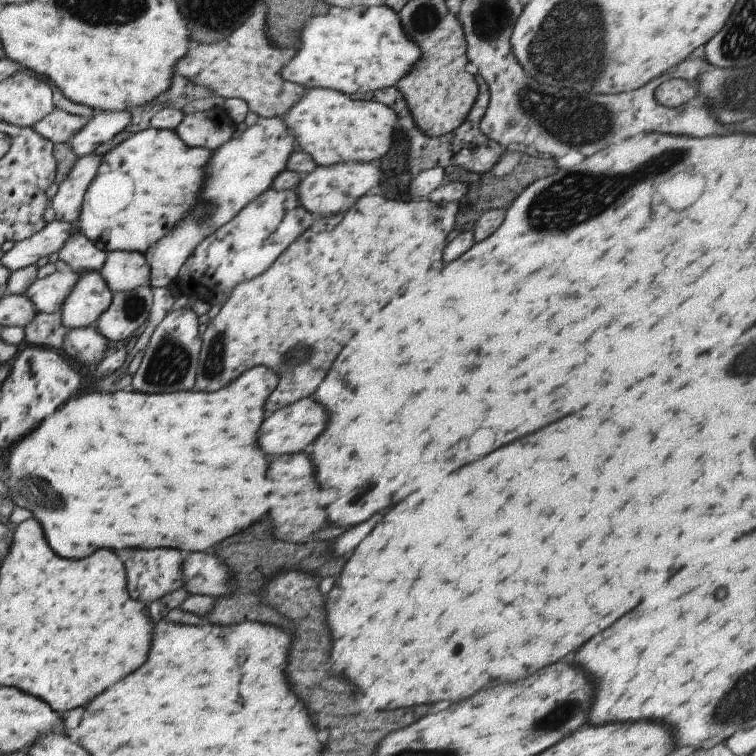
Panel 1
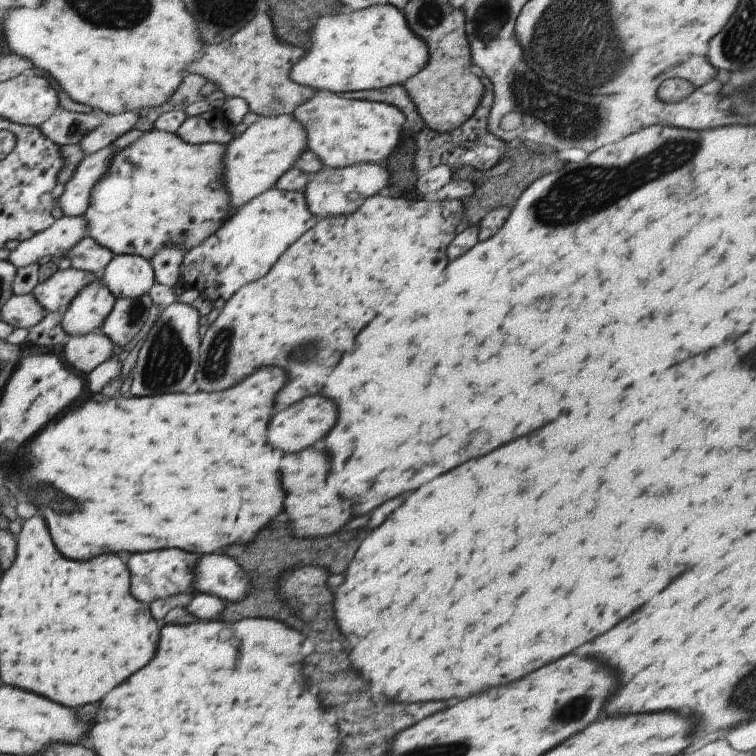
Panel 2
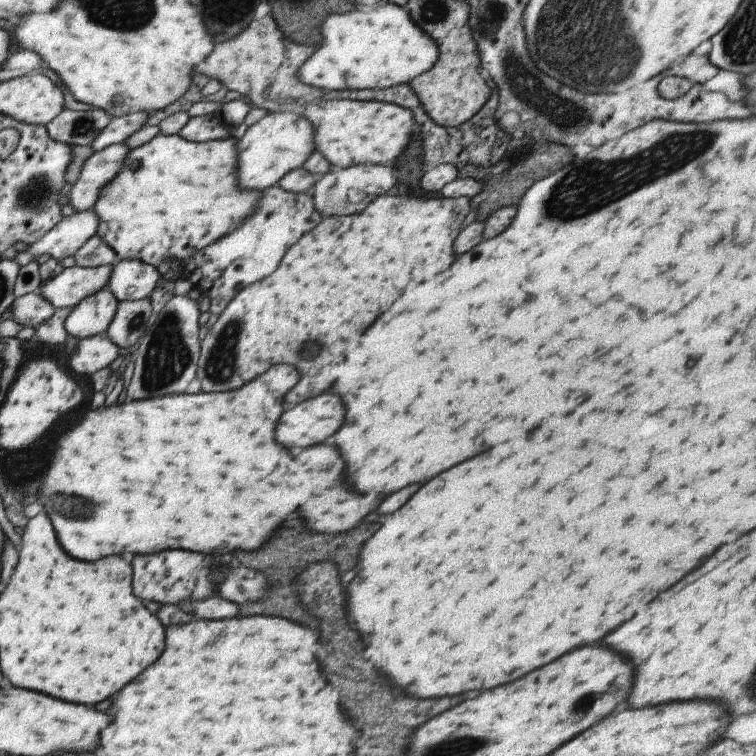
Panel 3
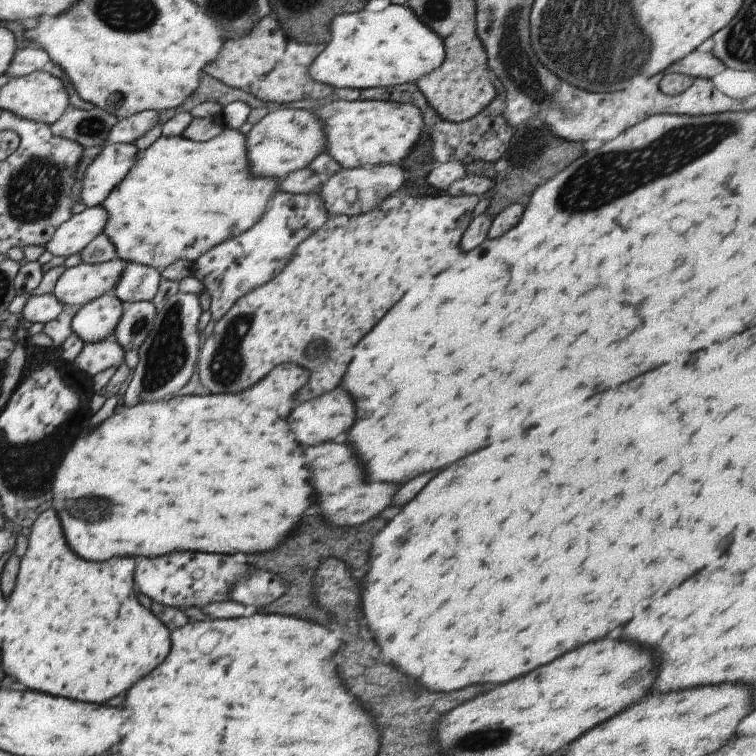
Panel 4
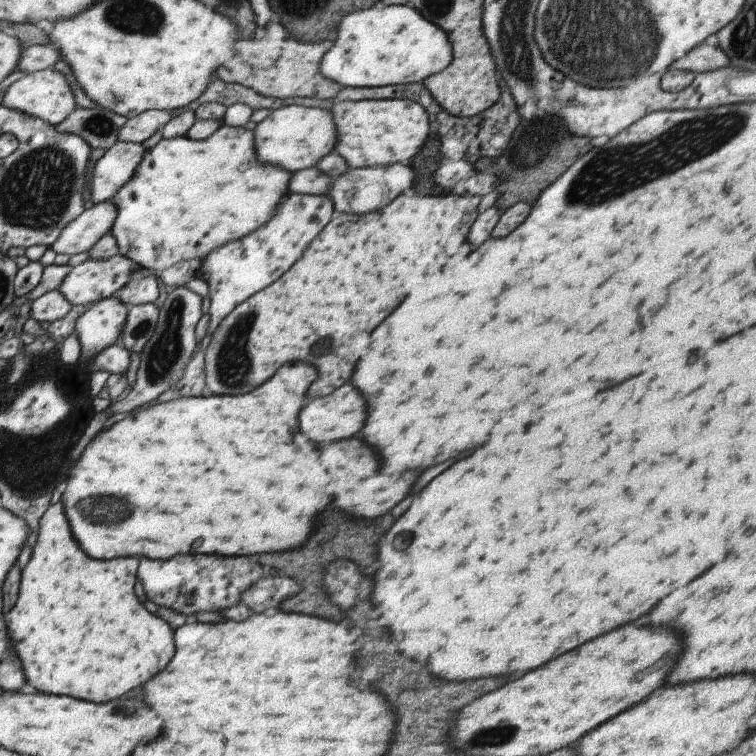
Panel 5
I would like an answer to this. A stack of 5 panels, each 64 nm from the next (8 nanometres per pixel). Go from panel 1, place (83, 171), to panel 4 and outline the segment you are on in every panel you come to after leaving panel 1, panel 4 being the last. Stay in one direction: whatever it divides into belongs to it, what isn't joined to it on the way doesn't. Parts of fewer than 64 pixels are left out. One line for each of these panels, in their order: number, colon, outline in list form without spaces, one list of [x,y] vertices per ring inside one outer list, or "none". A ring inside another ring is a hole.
2: [[[113,146],[103,148],[95,154],[83,156],[75,174],[65,184],[65,190],[63,190],[61,198],[55,200],[55,206],[59,206],[63,210],[65,218],[83,216],[87,212],[89,202],[91,202],[91,190],[109,172],[111,160],[115,156],[117,156],[117,150]]]
3: [[[111,144],[85,160],[77,182],[67,194],[67,204],[71,204],[77,212],[91,210],[107,184],[111,184],[119,172],[123,170],[123,162],[131,148],[125,144]]]
4: [[[133,144],[103,146],[103,152],[89,164],[81,180],[83,188],[79,202],[83,202],[87,208],[101,206],[111,190],[115,190],[127,172],[131,172],[137,152],[139,150]]]

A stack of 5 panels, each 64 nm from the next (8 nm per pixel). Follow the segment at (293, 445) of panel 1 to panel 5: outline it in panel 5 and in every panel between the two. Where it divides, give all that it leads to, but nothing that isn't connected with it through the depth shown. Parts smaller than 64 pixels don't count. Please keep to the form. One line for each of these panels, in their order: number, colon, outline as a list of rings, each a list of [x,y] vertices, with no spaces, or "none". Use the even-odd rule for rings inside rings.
2: [[[319,394],[307,396],[301,402],[273,414],[273,418],[267,426],[267,440],[275,448],[281,448],[281,452],[299,452],[303,448],[313,446],[317,440],[321,440],[335,424],[335,418],[337,418],[337,408],[331,400],[327,400]]]
3: [[[327,390],[325,394],[319,394],[315,398],[297,404],[295,408],[285,408],[275,430],[275,440],[287,448],[305,448],[305,446],[319,444],[341,426],[343,414],[345,414],[345,406],[341,404],[339,396]]]
4: [[[337,386],[335,390],[331,390],[319,398],[313,398],[305,404],[295,404],[293,412],[287,418],[287,424],[293,430],[295,440],[299,440],[299,444],[311,446],[311,444],[319,444],[319,442],[329,442],[337,434],[347,432],[353,424],[353,414],[355,414],[355,408],[353,408],[351,398],[347,398],[347,392],[341,386]]]
5: [[[343,384],[341,388],[337,388],[329,396],[309,400],[301,408],[301,412],[299,412],[299,430],[305,436],[309,436],[311,442],[317,442],[317,444],[333,442],[333,440],[345,440],[345,438],[355,436],[361,430],[365,418],[367,418],[365,398],[355,390],[353,384]]]

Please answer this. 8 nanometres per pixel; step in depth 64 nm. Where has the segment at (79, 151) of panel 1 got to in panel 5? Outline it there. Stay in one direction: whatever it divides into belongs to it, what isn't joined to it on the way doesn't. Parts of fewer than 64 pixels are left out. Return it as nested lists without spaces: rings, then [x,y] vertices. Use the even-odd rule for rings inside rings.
[[[149,110],[143,112],[131,120],[125,122],[125,126],[119,130],[117,140],[119,142],[131,142],[131,144],[141,144],[143,140],[147,140],[153,132],[163,130],[163,126],[173,118],[171,112],[157,112],[157,110]]]

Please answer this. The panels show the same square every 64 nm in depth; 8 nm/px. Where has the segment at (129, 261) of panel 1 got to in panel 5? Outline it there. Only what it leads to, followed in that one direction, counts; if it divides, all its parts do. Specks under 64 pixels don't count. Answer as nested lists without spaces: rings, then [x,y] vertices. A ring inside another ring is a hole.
[[[135,268],[131,280],[121,288],[119,292],[119,300],[125,306],[143,306],[143,304],[153,304],[155,298],[159,296],[157,292],[157,284],[155,278],[157,276],[143,276],[137,272],[139,268]]]

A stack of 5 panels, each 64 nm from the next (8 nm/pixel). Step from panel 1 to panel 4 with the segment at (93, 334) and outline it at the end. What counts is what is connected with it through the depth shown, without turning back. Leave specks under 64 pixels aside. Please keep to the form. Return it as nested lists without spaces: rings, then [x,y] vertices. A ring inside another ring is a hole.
[[[103,340],[97,344],[85,344],[73,362],[73,368],[95,376],[103,370],[117,368],[123,362],[125,350],[115,340]]]

